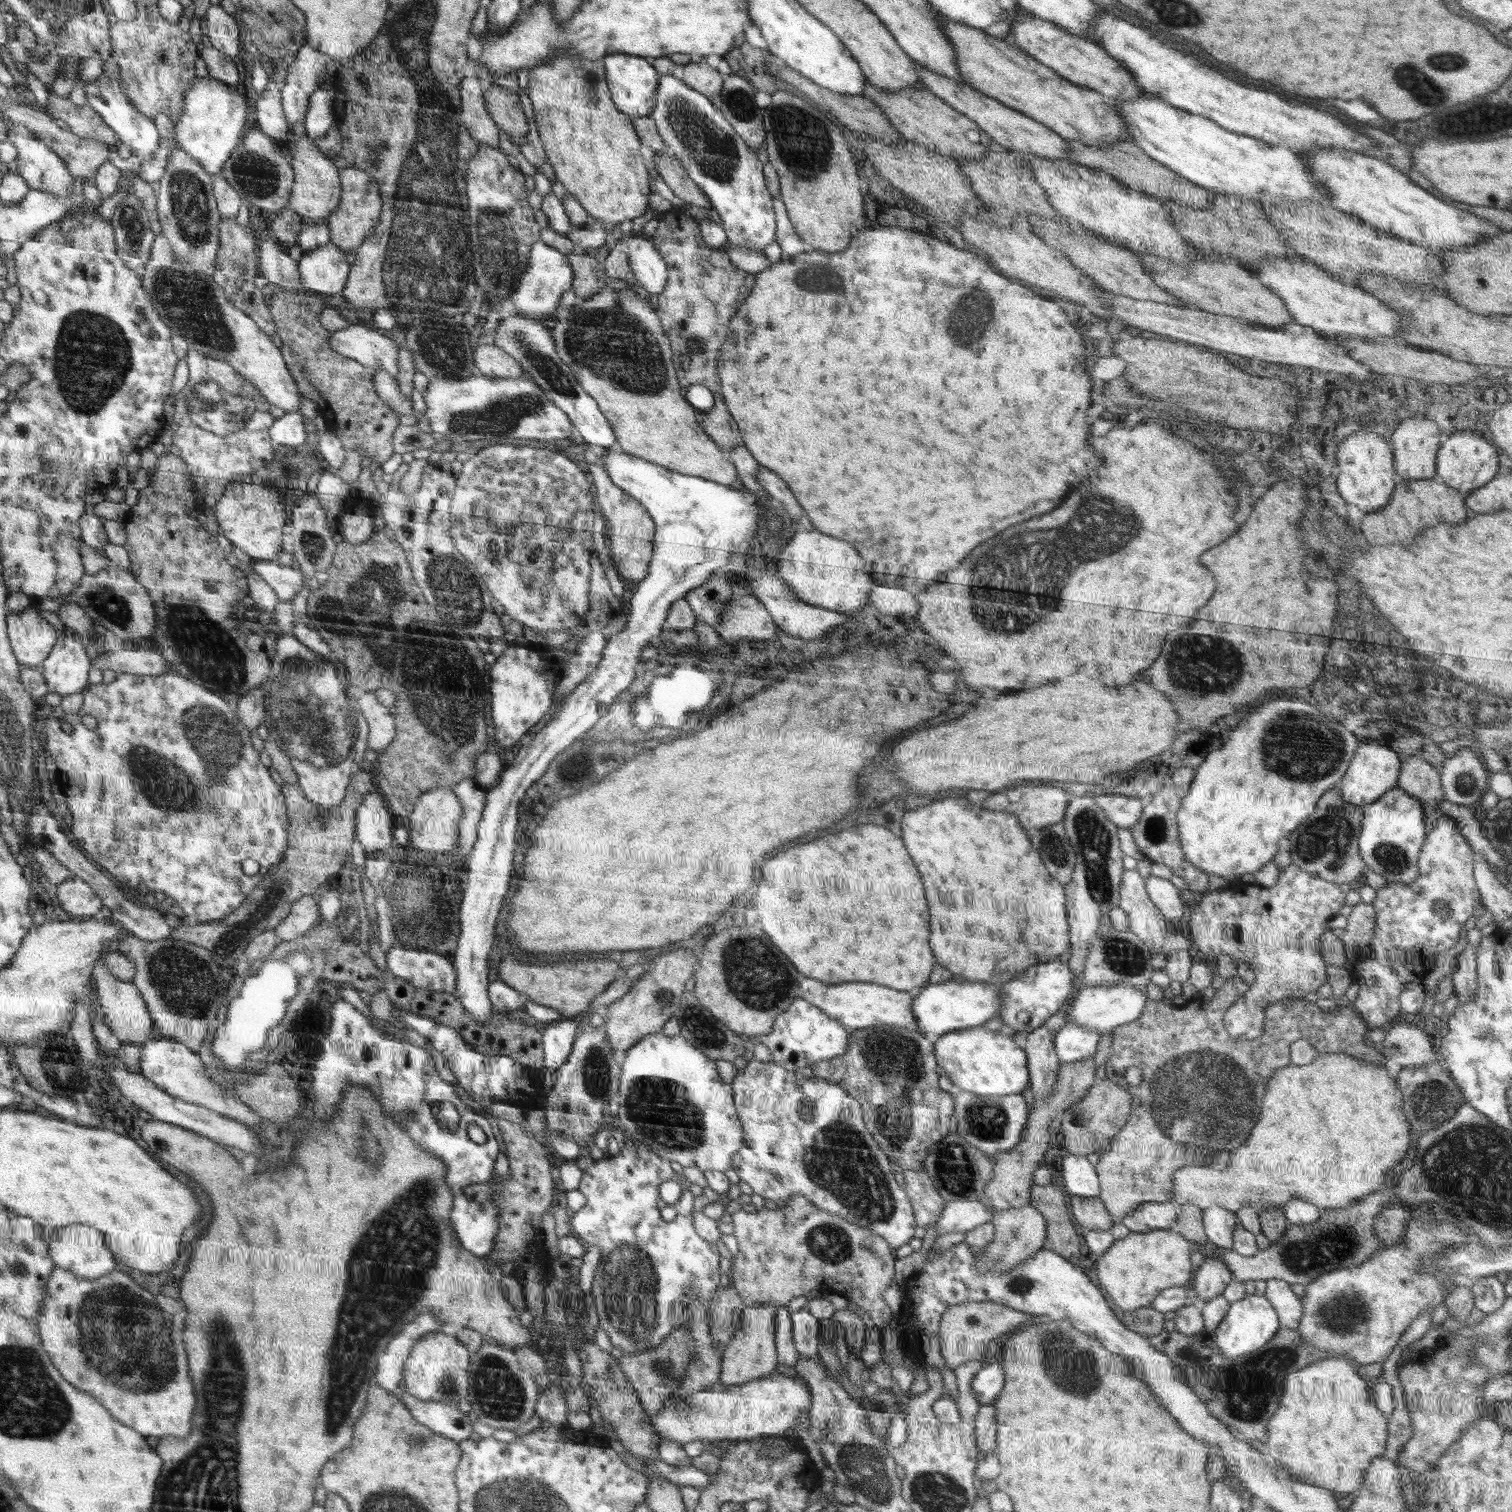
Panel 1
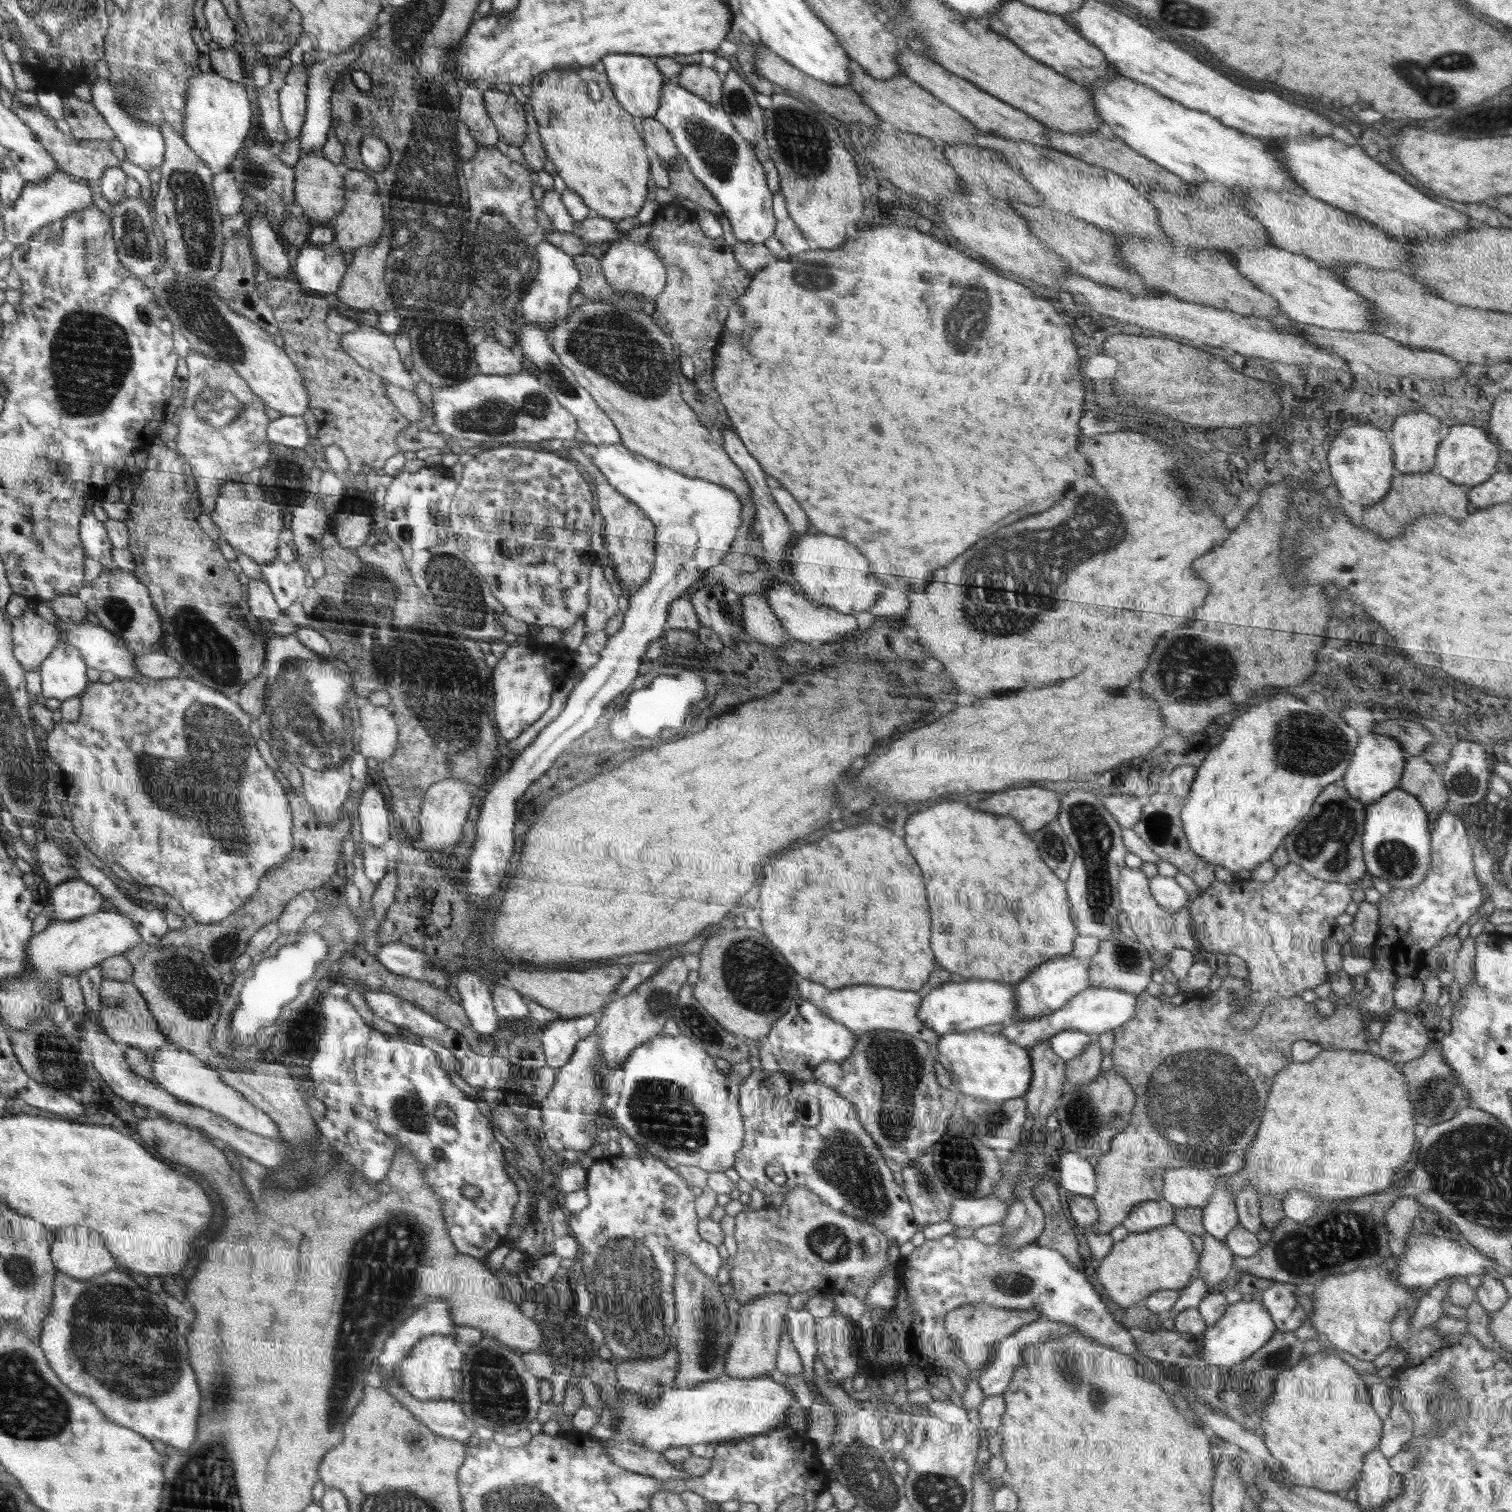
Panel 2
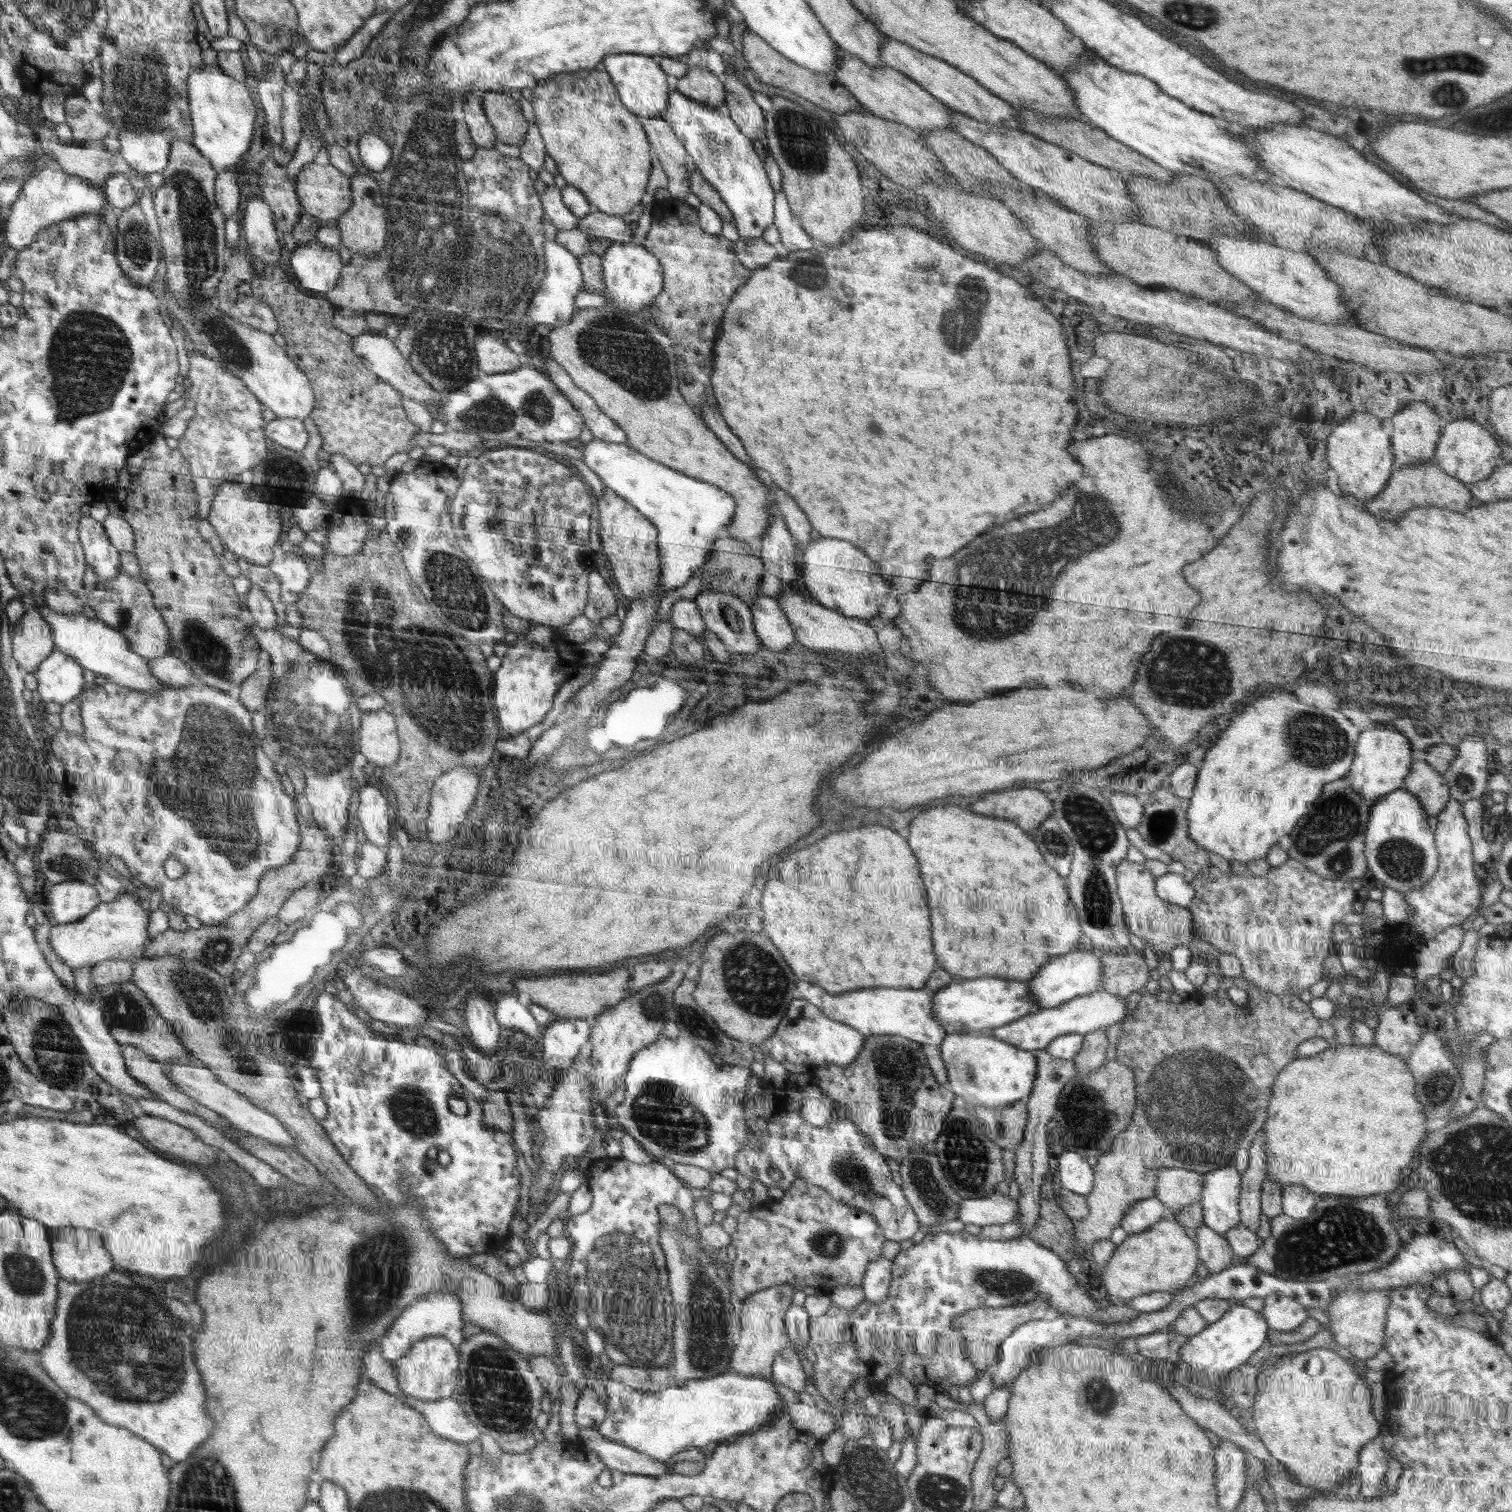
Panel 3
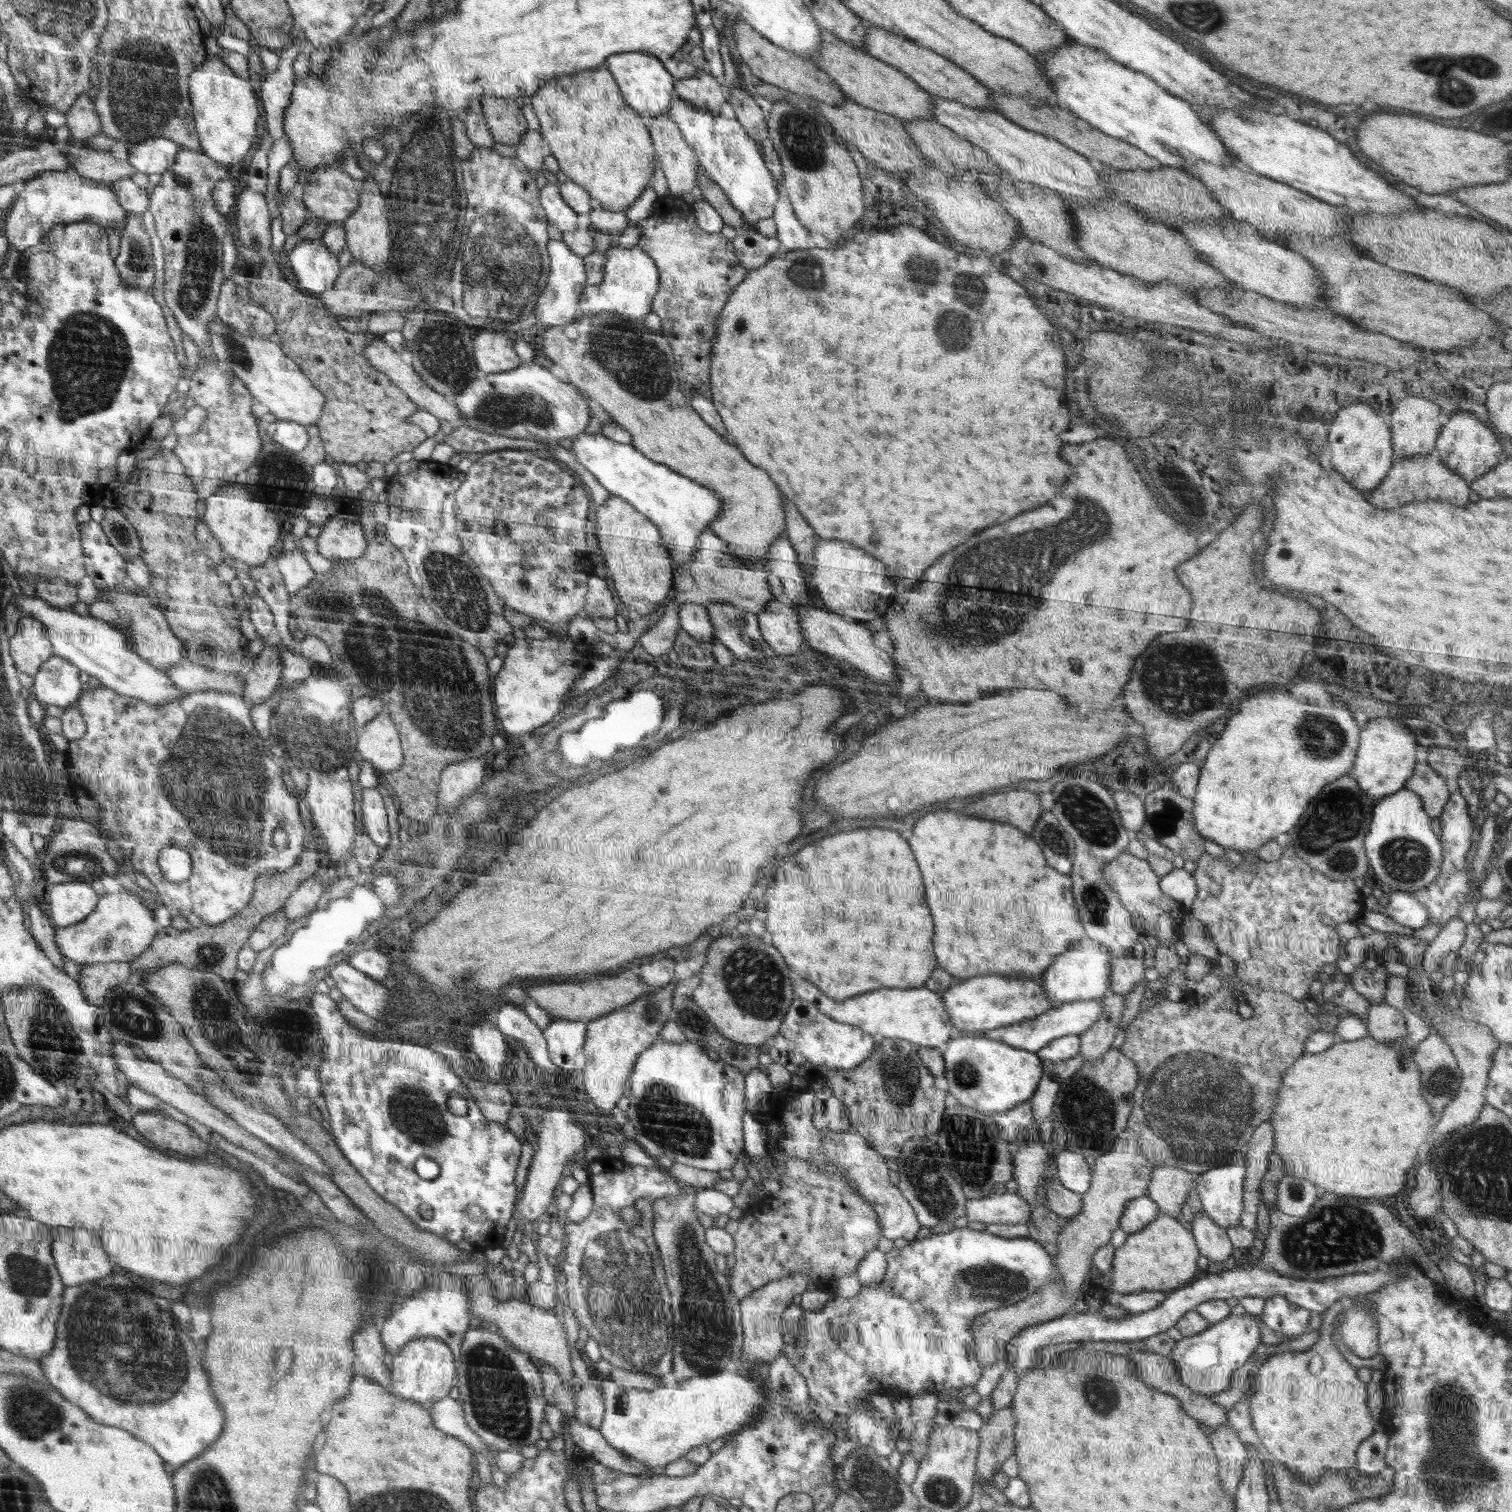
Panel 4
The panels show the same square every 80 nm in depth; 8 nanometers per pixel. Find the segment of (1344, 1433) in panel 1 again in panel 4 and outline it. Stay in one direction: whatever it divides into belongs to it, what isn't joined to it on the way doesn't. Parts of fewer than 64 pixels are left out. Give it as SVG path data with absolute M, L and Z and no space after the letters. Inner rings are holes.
M1326 1330L1320 1342L1314 1343L1305 1351L1286 1351L1272 1355L1256 1371L1255 1386L1257 1389L1251 1397L1251 1424L1260 1438L1261 1448L1266 1455L1284 1462L1292 1473L1304 1483L1313 1485L1330 1471L1348 1470L1356 1466L1356 1450L1360 1442L1372 1436L1379 1428L1371 1417L1367 1407L1367 1386L1358 1379L1357 1368L1353 1367L1338 1351L1330 1332ZM1320 1356L1322 1369L1318 1374L1308 1371L1310 1360Z

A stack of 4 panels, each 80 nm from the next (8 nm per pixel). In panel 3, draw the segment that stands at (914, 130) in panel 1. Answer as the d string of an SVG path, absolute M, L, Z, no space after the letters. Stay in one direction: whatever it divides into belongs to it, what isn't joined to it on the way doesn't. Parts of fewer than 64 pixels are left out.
M838 43L835 45L835 51L837 52L837 60L835 60L837 66L833 68L835 78L848 90L849 94L854 96L861 107L866 108L872 115L904 124L919 132L929 132L929 130L940 130L941 128L952 129L948 107L916 82L907 78L905 74L887 65L868 66L857 56L839 48Z

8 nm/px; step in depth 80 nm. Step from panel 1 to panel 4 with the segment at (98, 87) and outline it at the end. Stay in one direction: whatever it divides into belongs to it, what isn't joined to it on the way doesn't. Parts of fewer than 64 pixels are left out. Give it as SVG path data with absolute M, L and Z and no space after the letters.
M151 138L136 146L128 146L128 163L144 174L162 174L176 160L180 146L167 138Z

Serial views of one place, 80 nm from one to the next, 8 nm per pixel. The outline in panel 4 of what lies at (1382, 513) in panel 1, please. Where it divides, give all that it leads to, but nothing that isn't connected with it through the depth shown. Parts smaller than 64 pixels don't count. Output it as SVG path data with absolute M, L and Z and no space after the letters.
M1417 454L1404 460L1395 459L1384 480L1366 493L1366 499L1374 506L1384 509L1400 508L1415 500L1442 500L1456 507L1467 505L1470 490L1469 482L1444 465L1437 454Z

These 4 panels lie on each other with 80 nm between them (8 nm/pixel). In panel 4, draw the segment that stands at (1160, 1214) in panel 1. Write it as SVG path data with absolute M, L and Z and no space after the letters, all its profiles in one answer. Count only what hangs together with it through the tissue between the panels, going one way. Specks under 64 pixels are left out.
M1148 1194L1132 1198L1125 1206L1122 1216L1119 1217L1118 1228L1126 1232L1127 1235L1140 1232L1147 1224L1150 1224L1159 1215L1158 1205Z

